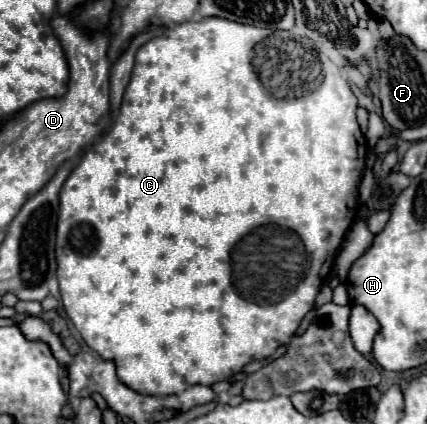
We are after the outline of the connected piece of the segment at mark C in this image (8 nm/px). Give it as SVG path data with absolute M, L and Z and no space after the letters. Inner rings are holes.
M213 16L213 18L203 18L199 22L183 22L183 24L175 24L171 28L165 28L165 32L161 36L155 36L149 42L145 42L143 46L139 46L139 50L135 54L135 66L133 66L131 82L129 82L129 86L123 94L123 104L119 108L119 116L113 120L115 124L111 124L109 130L93 144L93 148L89 148L81 156L79 164L75 166L75 170L71 172L71 176L65 180L65 184L61 188L61 196L59 196L61 204L59 204L59 220L57 220L57 246L55 246L57 278L59 278L61 302L65 306L65 312L69 314L71 322L79 330L85 344L89 348L93 348L101 358L115 362L117 376L123 384L127 384L135 392L151 394L151 396L181 394L183 390L187 390L193 384L211 386L215 382L227 380L231 374L239 372L245 364L249 364L253 360L263 360L263 358L271 356L279 346L289 342L289 336L295 334L295 330L301 324L303 316L313 308L315 296L317 296L317 292L321 288L321 282L323 282L323 276L327 276L327 272L331 272L335 254L341 248L345 232L351 226L351 224L345 224L345 220L355 220L355 214L357 214L357 206L359 206L357 186L359 186L359 180L361 180L361 174L363 174L363 168L365 168L367 140L365 140L365 136L363 136L363 132L357 124L355 110L357 110L357 98L351 92L351 86L347 84L347 80L343 78L341 68L335 66L323 52L319 52L309 38L299 36L299 34L289 32L289 30L267 30L267 28L257 28L257 26L239 24L239 22L231 22L231 20Z

